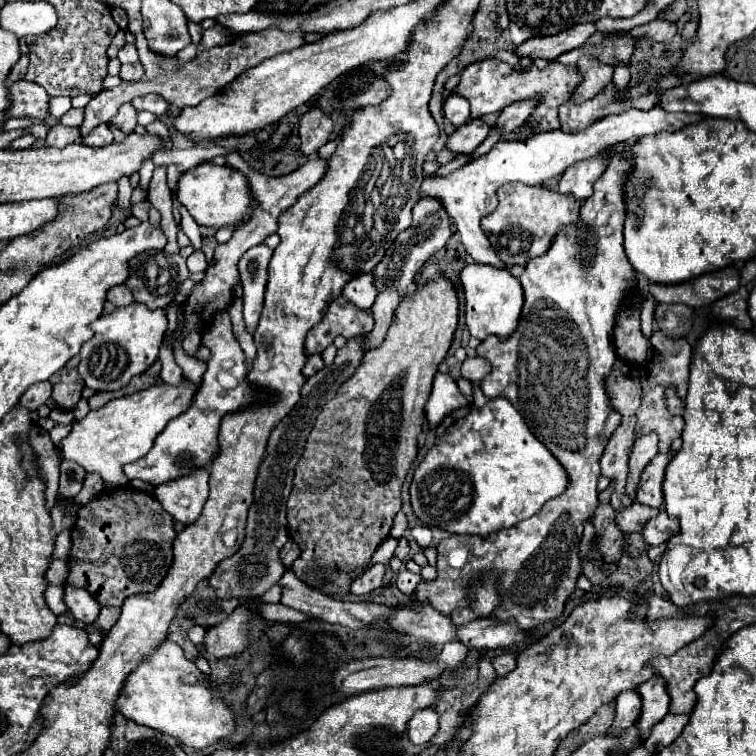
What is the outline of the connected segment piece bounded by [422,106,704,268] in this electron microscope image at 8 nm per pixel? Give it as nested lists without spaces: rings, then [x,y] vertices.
[[[654,106],[650,110],[638,110],[638,108],[630,108],[622,114],[614,114],[614,116],[606,116],[598,122],[594,122],[592,126],[588,126],[586,130],[580,130],[576,134],[568,134],[562,130],[548,130],[548,132],[540,132],[534,134],[526,140],[520,142],[498,142],[494,144],[494,148],[476,158],[474,162],[462,166],[460,170],[444,176],[444,178],[432,178],[426,176],[422,182],[422,196],[434,196],[438,200],[442,200],[446,212],[454,218],[454,224],[462,236],[462,244],[466,246],[466,252],[478,262],[478,264],[490,264],[490,266],[498,266],[498,268],[508,268],[500,262],[500,258],[496,256],[496,252],[490,246],[488,236],[482,232],[480,228],[480,220],[488,214],[492,214],[498,206],[498,188],[506,182],[522,182],[528,186],[544,186],[550,180],[562,176],[570,166],[596,158],[598,154],[602,154],[606,148],[618,144],[618,142],[626,142],[626,140],[640,140],[644,136],[652,136],[658,132],[676,132],[682,130],[694,122],[700,122],[704,116],[702,114],[688,114],[688,112],[666,112],[660,106]]]

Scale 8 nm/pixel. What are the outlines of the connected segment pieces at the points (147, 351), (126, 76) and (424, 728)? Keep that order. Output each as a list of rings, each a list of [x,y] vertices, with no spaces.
[[[132,302],[128,306],[118,306],[112,314],[100,316],[90,324],[90,328],[94,336],[80,348],[78,374],[88,388],[96,392],[112,392],[124,388],[132,376],[142,374],[156,362],[168,320],[164,310],[150,310],[144,304]]]
[[[140,62],[122,64],[122,70],[120,70],[120,78],[122,80],[138,80],[138,78],[142,78],[142,74],[144,74],[144,68],[142,68]]]
[[[432,708],[416,710],[408,722],[408,738],[412,744],[426,744],[438,730],[438,714]]]

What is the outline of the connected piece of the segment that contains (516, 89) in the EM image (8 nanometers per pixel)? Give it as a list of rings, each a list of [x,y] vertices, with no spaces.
[[[486,58],[486,60],[474,62],[462,70],[460,84],[452,90],[452,94],[462,94],[470,102],[472,116],[484,116],[484,114],[500,112],[516,100],[524,100],[524,98],[530,98],[534,94],[540,94],[542,102],[538,104],[536,116],[546,116],[552,110],[556,110],[564,100],[568,100],[570,90],[574,90],[574,86],[578,86],[576,66],[564,66],[558,62],[550,62],[542,70],[538,70],[536,66],[512,68],[498,58]]]

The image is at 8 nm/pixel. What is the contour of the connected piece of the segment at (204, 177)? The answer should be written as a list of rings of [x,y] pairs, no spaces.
[[[204,162],[192,170],[186,170],[180,176],[176,198],[180,204],[188,208],[188,212],[200,226],[216,228],[216,230],[226,226],[238,228],[246,224],[258,206],[258,202],[254,202],[254,196],[250,192],[248,178],[242,172],[228,166],[214,166],[210,162]]]

